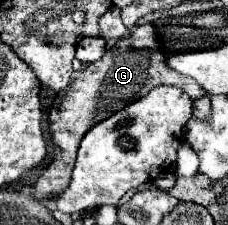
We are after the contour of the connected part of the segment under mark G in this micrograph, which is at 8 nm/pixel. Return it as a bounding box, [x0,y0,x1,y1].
[33,23,207,201]

